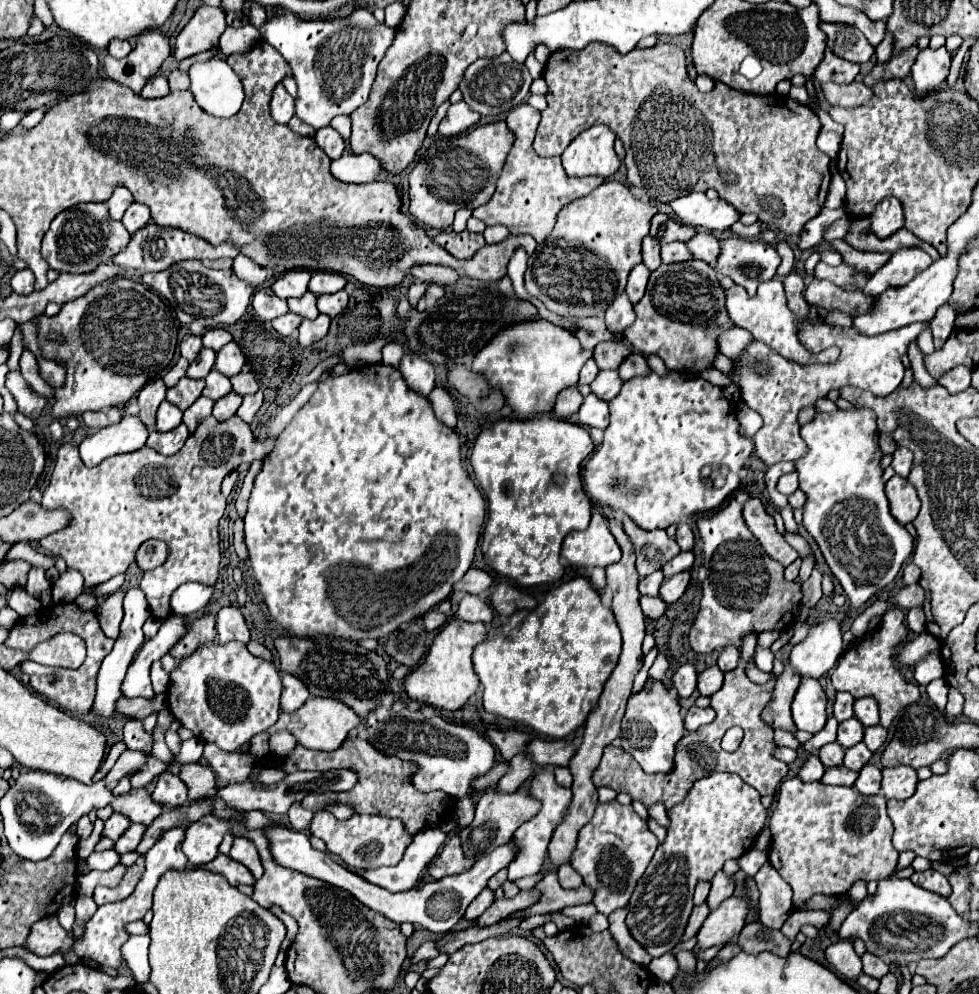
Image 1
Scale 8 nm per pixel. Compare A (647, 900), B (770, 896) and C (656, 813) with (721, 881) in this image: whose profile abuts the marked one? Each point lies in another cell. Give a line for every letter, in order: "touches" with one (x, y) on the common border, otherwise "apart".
A: touches (715, 875)
B: apart
C: apart

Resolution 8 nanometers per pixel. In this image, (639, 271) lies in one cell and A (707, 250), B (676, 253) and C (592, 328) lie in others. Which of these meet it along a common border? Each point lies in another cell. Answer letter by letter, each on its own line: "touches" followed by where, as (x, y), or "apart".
A: apart
B: apart
C: apart

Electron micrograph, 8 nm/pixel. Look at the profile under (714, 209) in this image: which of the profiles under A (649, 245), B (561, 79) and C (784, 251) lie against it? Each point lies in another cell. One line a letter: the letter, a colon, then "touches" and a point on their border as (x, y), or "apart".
A: apart
B: touches (730, 204)
C: apart

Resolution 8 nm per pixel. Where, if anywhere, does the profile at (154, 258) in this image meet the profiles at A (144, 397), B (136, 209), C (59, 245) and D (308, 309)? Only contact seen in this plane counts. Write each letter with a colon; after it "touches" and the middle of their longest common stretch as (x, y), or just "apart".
A: apart
B: touches (141, 227)
C: touches (123, 249)
D: apart

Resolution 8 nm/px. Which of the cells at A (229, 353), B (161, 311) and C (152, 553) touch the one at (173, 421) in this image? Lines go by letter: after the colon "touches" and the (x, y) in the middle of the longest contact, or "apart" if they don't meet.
A: apart
B: apart
C: apart

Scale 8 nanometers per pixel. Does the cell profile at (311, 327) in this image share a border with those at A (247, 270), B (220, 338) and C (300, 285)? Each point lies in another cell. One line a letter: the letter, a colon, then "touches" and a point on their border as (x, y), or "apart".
A: apart
B: apart
C: apart

